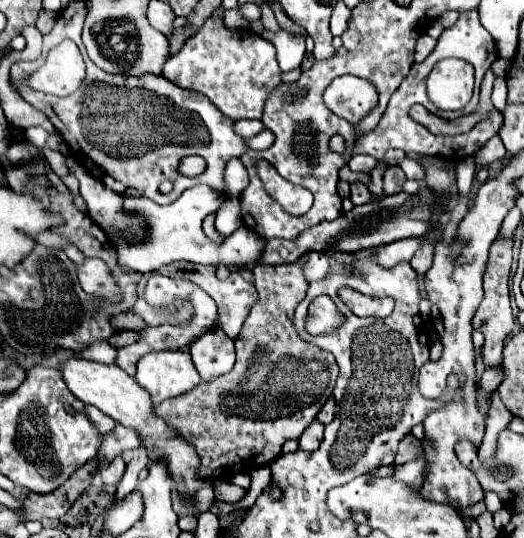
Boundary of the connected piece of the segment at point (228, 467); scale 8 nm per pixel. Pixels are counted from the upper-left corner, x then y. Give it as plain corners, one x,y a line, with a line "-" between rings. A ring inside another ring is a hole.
299,258
299,262
295,262
295,264
281,264
275,268
253,268
253,274
255,274
253,284
259,292
259,300
253,304
237,340
235,340
237,362
235,362
233,370
227,374
221,374
209,382
203,380
193,390
181,394
181,396
169,398
167,402
161,402
155,408
155,416
165,420
165,424
169,428
173,428
179,438
183,438
185,442
195,446
197,456
201,460
199,470
197,470
197,478
219,480
219,478
227,478
229,474
247,472
251,468
265,466
265,464
273,462
281,454
283,444
287,440
299,440
299,436
315,420
321,406
331,396
337,374
339,374
335,356
331,352
321,350
315,344
303,342
299,338
299,334
295,332
293,322
291,322
291,314
295,312
295,306
305,298
307,288
309,288
307,280
303,278
303,260
-
283,356
289,356
295,360
293,372
285,374
285,378
271,378
273,370
277,370
277,364
287,360
-
227,394
257,396
259,404
235,404
233,410
237,410
237,414
241,414
241,416
235,416
235,414
227,412
227,408
223,404

